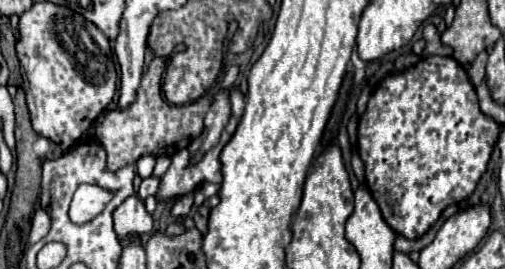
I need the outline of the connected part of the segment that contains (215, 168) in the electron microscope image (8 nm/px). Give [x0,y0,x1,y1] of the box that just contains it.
[156,89,244,203]

